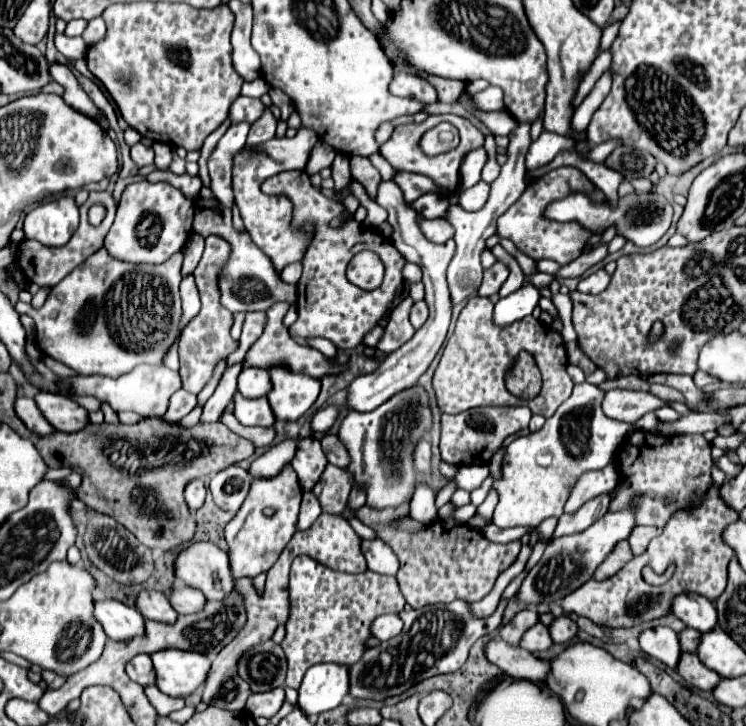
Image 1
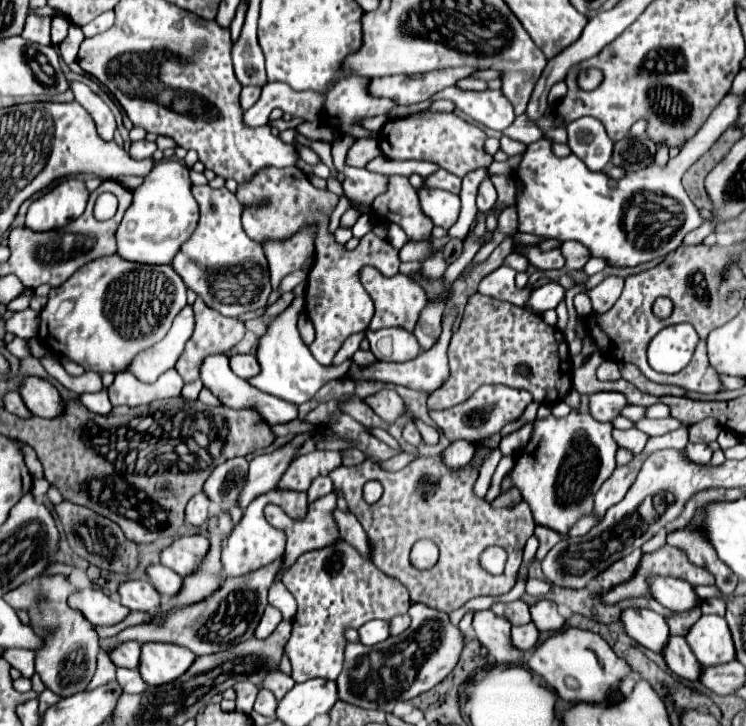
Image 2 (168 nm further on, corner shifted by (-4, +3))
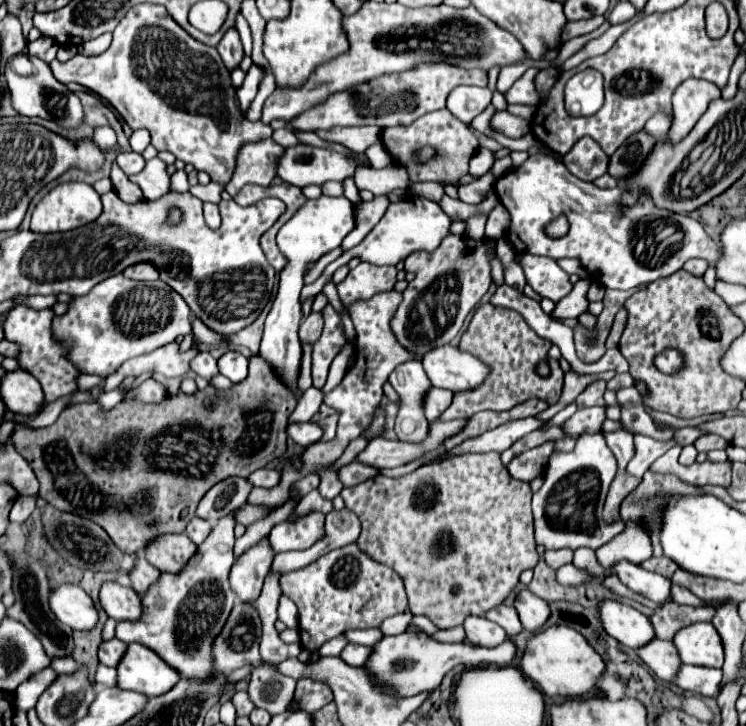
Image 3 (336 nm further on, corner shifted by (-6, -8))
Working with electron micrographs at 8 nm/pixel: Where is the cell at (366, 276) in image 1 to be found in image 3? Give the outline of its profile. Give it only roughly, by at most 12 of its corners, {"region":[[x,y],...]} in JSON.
{"region":[[386,291],[348,309],[356,357],[324,397],[340,415],[330,449],[362,435],[382,387],[412,359],[390,319],[402,293]]}

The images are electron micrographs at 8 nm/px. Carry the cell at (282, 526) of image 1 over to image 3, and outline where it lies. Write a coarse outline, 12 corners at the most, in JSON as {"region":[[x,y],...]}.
{"region":[[268,539],[236,559],[230,585],[240,601],[256,601],[272,565]]}

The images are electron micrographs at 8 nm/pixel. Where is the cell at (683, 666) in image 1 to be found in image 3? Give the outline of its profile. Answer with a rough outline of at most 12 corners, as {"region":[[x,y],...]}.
{"region":[[652,639],[636,653],[662,681],[672,681],[680,657],[672,641]]}

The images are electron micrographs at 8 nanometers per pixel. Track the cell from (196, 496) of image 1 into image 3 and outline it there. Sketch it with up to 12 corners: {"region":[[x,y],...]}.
{"region":[[194,517],[186,535],[198,545],[210,535],[210,523]]}

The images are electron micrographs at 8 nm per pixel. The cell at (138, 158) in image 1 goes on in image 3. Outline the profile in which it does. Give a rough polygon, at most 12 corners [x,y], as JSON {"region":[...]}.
{"region":[[120,153],[116,163],[126,175],[136,175],[146,161],[138,153]]}

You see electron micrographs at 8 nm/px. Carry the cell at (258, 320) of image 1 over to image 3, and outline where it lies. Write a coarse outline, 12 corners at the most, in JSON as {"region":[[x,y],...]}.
{"region":[[416,197],[390,203],[364,241],[302,289],[318,295],[350,259],[396,265],[434,251],[450,217]]}

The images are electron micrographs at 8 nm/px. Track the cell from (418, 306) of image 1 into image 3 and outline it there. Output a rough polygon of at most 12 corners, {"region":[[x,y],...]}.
{"region":[[454,345],[424,357],[434,387],[462,393],[488,379],[488,367]]}

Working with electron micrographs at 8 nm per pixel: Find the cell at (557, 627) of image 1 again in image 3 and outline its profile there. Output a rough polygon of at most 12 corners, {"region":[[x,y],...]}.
{"region":[[524,589],[514,607],[530,633],[550,617],[548,603]]}

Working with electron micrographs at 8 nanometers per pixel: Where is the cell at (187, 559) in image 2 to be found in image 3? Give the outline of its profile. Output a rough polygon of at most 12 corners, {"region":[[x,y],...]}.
{"region":[[160,535],[146,559],[160,571],[178,573],[196,553],[184,535]]}

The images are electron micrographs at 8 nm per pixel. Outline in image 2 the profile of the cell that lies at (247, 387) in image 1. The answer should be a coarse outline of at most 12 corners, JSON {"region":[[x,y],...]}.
{"region":[[254,354],[230,356],[236,376],[250,380],[258,376],[260,364]]}

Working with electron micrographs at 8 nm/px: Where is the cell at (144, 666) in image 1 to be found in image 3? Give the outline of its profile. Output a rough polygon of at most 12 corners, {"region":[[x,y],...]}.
{"region":[[116,637],[100,641],[98,661],[116,667],[126,643]]}

